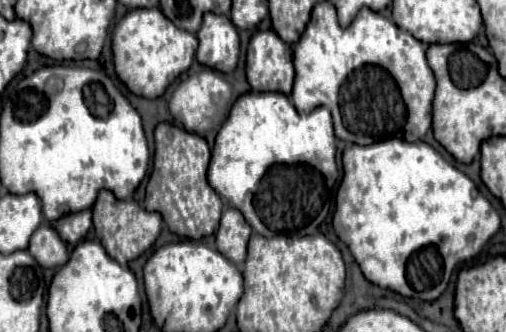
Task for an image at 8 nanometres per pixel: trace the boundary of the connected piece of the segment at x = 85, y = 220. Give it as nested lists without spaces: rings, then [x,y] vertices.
[[[86,209],[86,211],[80,211],[80,213],[70,213],[68,217],[62,217],[60,221],[52,223],[52,227],[60,233],[60,237],[66,243],[76,245],[86,237],[86,233],[92,227],[92,211]]]

